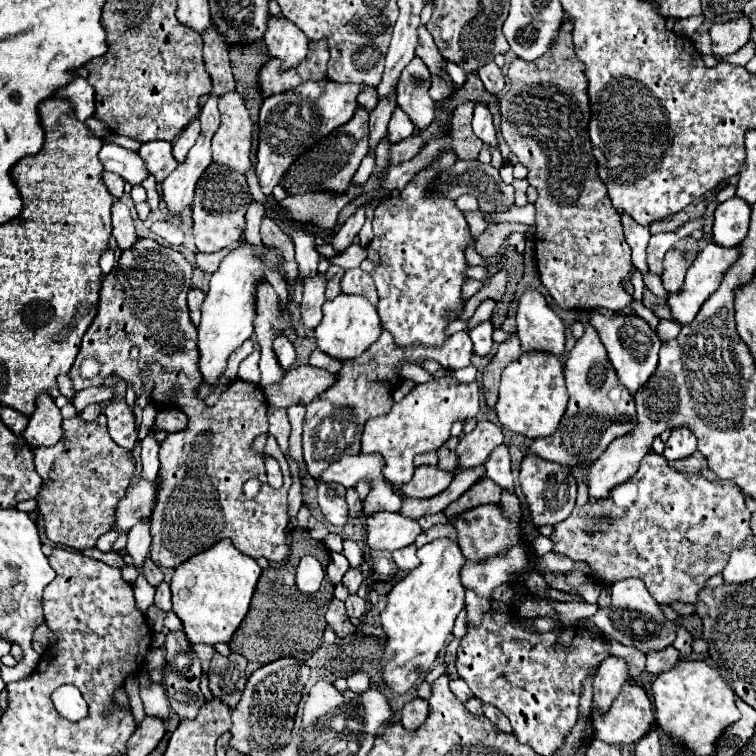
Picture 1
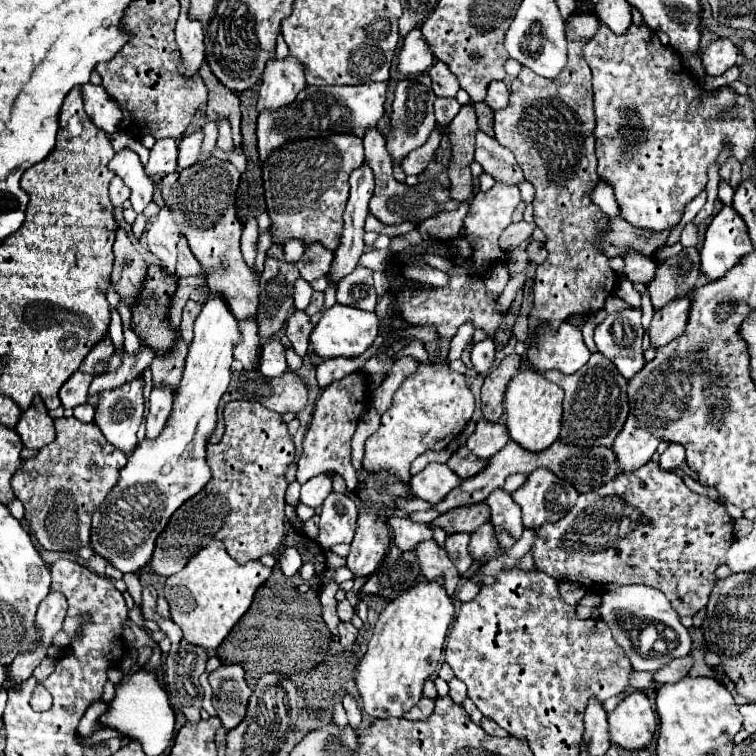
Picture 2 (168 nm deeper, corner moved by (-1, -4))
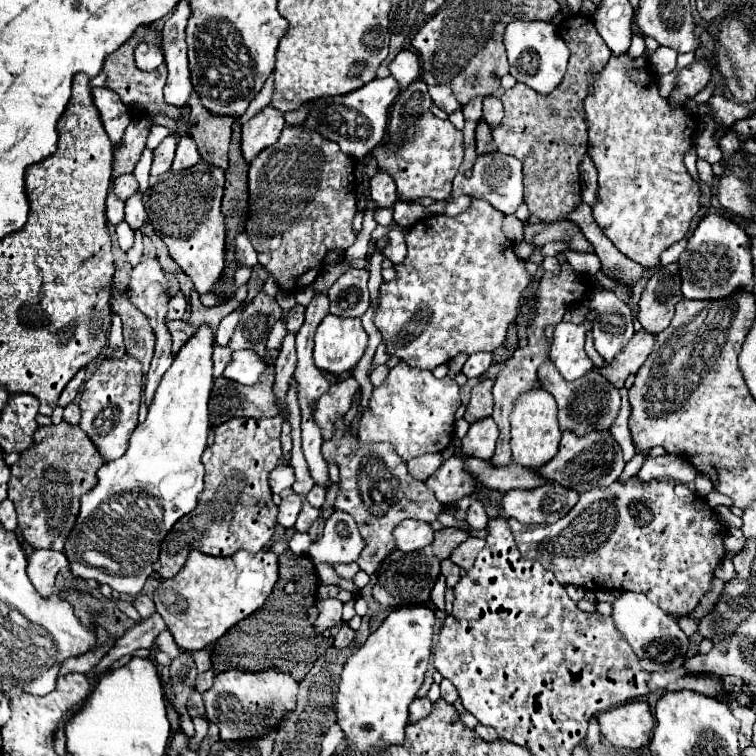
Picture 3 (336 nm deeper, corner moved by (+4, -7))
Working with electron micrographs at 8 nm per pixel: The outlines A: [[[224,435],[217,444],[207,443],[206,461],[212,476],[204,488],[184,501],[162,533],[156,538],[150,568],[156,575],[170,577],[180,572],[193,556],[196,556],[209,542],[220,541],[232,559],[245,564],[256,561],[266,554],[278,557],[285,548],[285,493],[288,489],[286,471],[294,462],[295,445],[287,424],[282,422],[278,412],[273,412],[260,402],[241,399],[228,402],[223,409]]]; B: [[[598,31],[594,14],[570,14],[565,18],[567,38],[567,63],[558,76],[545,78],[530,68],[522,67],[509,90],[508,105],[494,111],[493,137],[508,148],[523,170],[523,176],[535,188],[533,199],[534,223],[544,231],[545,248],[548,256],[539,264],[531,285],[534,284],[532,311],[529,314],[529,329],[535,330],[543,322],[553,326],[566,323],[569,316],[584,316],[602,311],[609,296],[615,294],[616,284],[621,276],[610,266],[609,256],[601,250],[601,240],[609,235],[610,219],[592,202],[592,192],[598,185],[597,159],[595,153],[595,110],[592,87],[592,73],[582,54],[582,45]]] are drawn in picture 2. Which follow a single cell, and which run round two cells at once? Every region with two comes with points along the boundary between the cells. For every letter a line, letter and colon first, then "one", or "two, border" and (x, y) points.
A: one
B: one

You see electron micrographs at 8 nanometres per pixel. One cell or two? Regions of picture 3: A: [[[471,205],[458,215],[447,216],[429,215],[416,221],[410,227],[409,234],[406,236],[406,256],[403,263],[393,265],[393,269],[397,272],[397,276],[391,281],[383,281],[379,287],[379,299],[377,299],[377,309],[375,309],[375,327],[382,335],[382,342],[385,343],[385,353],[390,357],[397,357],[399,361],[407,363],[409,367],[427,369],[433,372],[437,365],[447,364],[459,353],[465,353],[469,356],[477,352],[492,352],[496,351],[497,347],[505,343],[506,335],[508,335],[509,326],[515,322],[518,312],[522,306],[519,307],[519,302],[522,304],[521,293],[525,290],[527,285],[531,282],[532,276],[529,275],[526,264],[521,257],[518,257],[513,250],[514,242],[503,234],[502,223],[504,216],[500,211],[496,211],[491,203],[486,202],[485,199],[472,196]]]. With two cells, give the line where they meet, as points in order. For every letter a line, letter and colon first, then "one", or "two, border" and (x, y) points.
A: one

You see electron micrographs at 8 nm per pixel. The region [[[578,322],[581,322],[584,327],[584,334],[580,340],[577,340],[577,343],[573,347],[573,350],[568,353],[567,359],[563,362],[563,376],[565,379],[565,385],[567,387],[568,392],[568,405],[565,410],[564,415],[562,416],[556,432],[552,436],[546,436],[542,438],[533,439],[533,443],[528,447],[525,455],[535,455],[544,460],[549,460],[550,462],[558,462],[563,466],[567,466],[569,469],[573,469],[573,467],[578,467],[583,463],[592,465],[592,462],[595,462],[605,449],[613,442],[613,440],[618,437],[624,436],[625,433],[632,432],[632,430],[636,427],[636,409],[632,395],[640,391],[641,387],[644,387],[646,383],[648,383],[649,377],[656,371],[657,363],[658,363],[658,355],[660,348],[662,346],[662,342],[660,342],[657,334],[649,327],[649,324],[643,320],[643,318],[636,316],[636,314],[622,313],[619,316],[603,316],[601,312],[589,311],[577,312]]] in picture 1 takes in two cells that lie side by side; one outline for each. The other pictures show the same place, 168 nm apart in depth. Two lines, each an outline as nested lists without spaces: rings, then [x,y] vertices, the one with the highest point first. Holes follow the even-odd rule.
[[[577,312],[584,334],[563,362],[563,376],[568,392],[568,405],[552,436],[533,439],[525,455],[535,455],[558,462],[569,469],[583,463],[592,465],[618,437],[636,427],[636,409],[632,395],[618,379],[596,328],[587,321],[587,312]]]
[[[589,311],[587,321],[596,328],[601,345],[605,346],[609,361],[615,367],[618,379],[627,387],[630,395],[640,391],[656,371],[662,342],[643,318],[636,314],[622,313],[619,316],[603,316],[601,312]]]

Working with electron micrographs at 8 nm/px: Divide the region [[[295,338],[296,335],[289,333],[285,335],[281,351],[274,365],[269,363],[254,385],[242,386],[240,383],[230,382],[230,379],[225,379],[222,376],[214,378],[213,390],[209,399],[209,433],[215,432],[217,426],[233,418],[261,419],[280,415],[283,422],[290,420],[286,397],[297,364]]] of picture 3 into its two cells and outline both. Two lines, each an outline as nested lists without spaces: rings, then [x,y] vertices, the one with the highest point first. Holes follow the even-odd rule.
[[[287,333],[282,343],[281,351],[274,363],[273,396],[276,399],[277,406],[280,407],[280,416],[283,422],[288,422],[289,407],[287,407],[287,391],[289,383],[297,364],[297,355],[295,350],[296,335]]]
[[[269,363],[261,373],[257,383],[251,386],[242,386],[240,383],[230,382],[230,379],[219,376],[214,378],[213,390],[209,399],[209,433],[213,433],[216,427],[233,418],[271,418],[280,415],[280,407],[277,406],[273,396],[274,366]]]

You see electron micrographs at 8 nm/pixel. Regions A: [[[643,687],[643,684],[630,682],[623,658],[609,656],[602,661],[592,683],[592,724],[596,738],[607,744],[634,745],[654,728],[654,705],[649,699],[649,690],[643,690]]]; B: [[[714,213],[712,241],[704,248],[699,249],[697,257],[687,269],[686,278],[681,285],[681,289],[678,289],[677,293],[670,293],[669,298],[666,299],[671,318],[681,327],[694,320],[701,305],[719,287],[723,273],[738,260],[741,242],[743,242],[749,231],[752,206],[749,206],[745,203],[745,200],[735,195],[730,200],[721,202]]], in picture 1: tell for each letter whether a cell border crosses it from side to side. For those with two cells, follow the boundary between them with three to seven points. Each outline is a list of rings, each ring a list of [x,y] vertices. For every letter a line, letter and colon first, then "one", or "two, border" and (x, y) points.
A: two, border (628, 679), (620, 688), (605, 713), (599, 714), (595, 712), (593, 714)
B: two, border (712, 240), (722, 247), (739, 247)

